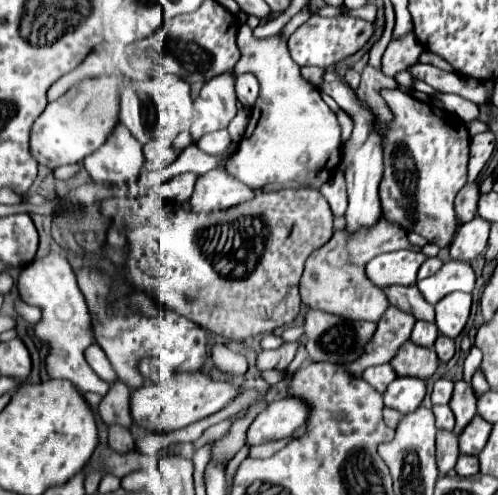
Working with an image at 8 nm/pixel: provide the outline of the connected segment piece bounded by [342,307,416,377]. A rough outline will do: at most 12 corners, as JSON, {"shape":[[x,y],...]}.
{"shape":[[388,307],[372,341],[354,363],[342,365],[360,377],[372,365],[390,363],[410,339],[414,315]]}

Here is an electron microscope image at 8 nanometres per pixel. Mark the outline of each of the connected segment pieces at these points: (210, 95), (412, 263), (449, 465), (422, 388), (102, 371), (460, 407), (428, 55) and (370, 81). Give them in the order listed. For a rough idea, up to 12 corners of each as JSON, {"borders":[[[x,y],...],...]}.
{"borders":[[[234,75],[208,81],[194,101],[192,141],[236,115]],[[394,251],[366,265],[380,289],[412,285],[422,251]],[[438,431],[436,465],[448,475],[458,459],[458,437]],[[396,377],[384,405],[412,413],[426,395],[416,377]],[[94,343],[86,349],[86,361],[96,375],[114,383],[118,379],[104,351]],[[464,381],[454,385],[450,409],[460,435],[476,415],[476,397]],[[422,51],[422,63],[438,65],[438,69],[450,69],[442,57],[432,51]],[[364,65],[356,95],[370,103],[378,119],[390,121],[392,113],[378,95],[396,81],[380,69]]]}

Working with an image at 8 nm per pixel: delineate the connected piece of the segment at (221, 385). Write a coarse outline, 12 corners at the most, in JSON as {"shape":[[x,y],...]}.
{"shape":[[202,371],[132,391],[134,423],[174,431],[224,409],[238,385]]}

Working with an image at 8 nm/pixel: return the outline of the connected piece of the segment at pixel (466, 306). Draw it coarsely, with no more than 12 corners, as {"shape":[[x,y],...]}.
{"shape":[[450,293],[436,305],[442,335],[458,337],[470,317],[472,295]]}

